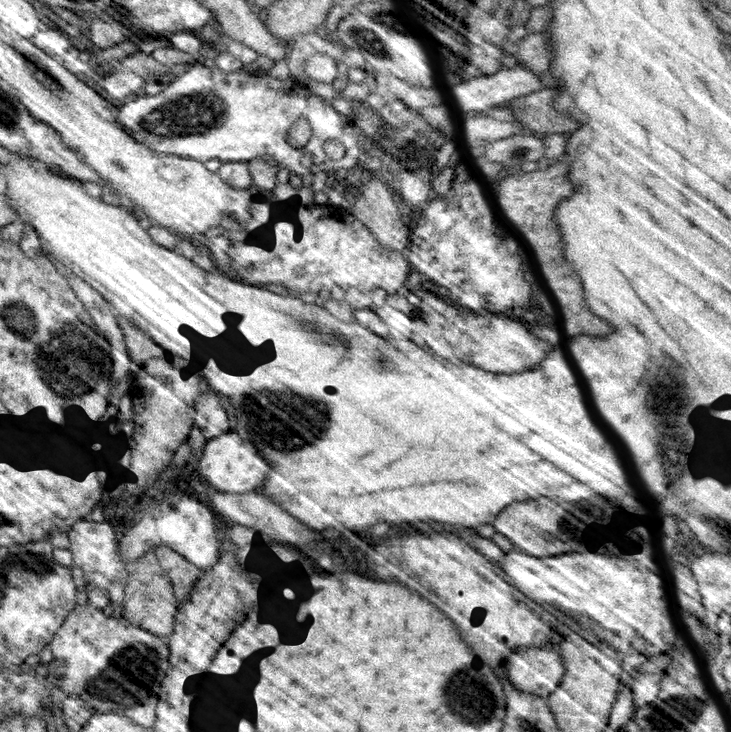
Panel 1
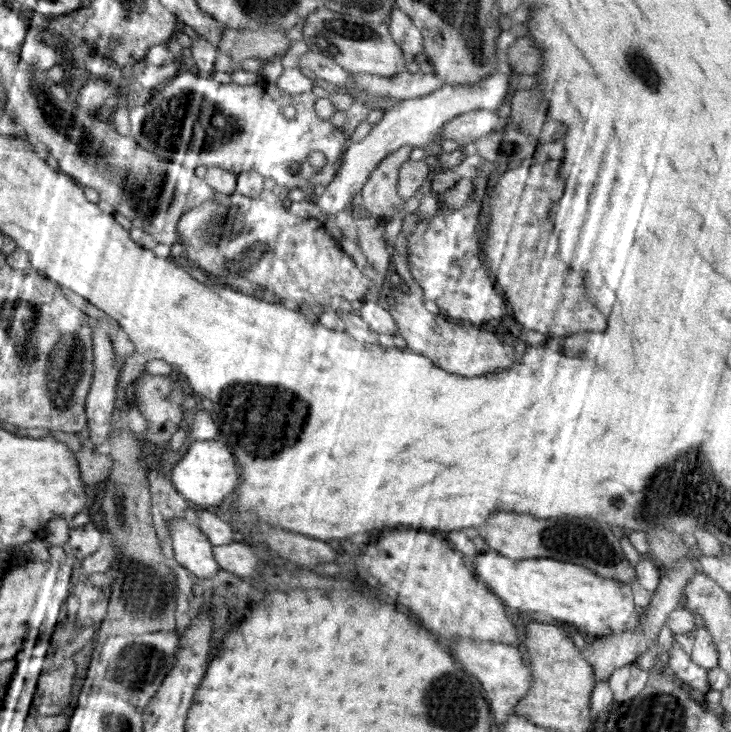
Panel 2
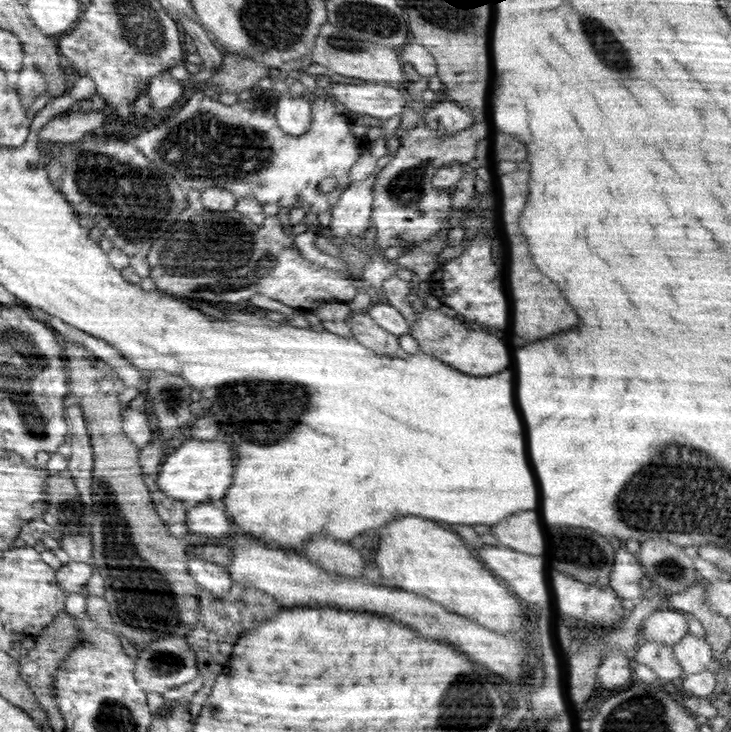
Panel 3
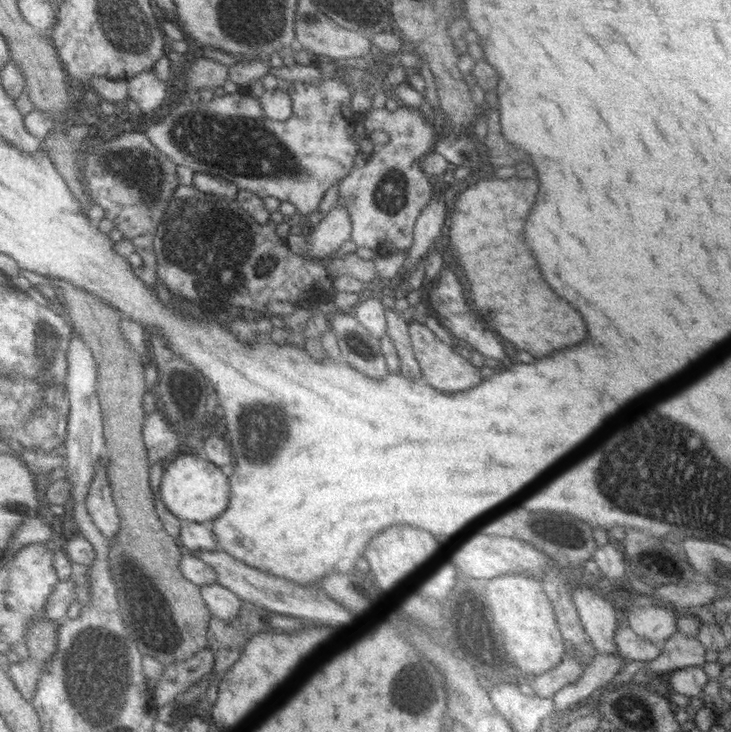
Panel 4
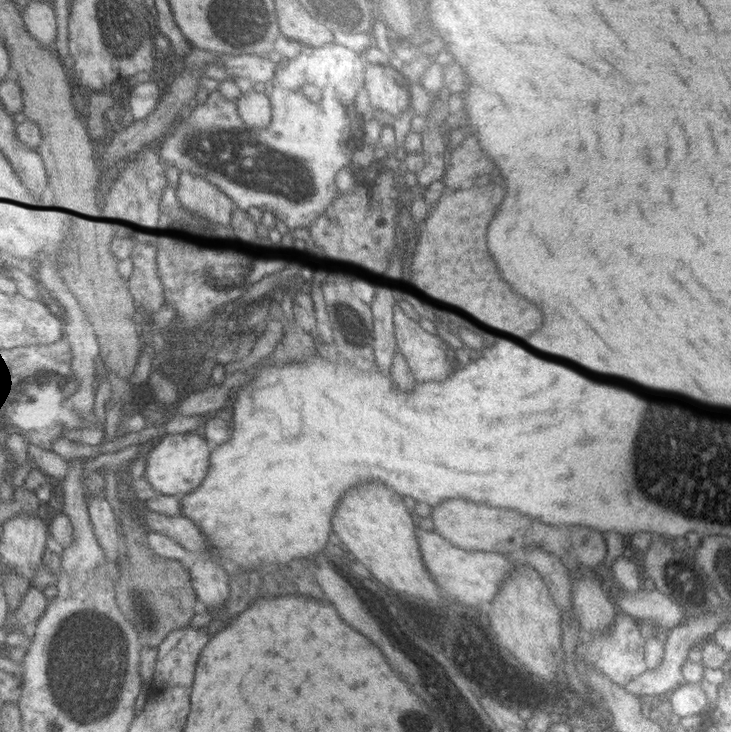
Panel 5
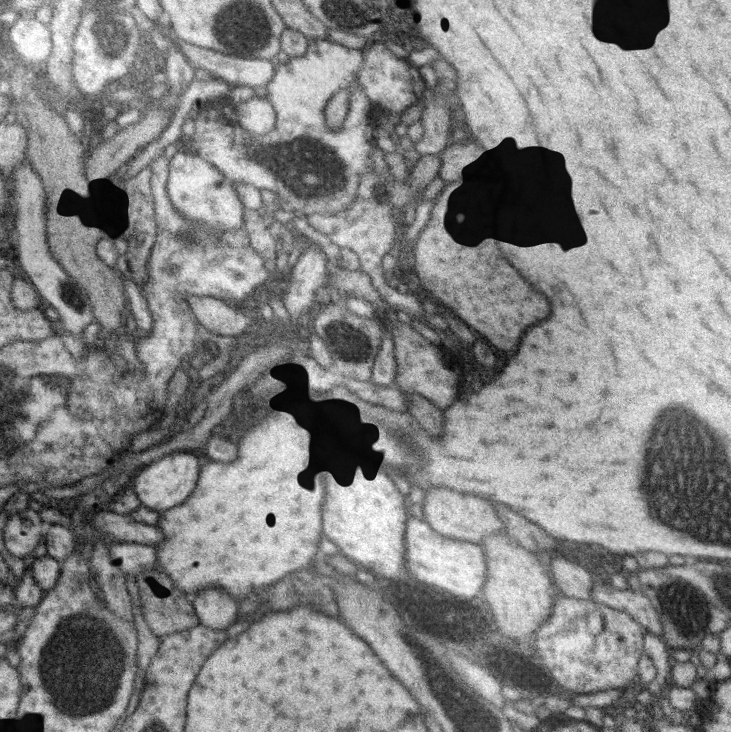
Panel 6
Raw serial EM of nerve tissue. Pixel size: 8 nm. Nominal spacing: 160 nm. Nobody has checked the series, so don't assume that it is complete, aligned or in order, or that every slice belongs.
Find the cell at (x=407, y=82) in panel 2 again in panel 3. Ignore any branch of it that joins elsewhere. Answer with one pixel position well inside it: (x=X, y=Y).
(x=382, y=101)

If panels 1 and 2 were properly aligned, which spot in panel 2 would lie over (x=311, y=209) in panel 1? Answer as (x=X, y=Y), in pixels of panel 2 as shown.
(x=300, y=214)

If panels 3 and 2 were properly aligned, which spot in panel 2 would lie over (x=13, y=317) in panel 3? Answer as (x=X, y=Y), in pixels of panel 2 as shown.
(x=34, y=293)

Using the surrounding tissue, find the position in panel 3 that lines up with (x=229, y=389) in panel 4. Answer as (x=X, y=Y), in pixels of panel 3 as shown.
(x=220, y=380)

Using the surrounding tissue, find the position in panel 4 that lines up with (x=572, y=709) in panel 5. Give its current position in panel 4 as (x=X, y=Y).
(x=561, y=683)

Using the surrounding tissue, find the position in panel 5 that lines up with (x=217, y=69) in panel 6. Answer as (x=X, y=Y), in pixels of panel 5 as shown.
(x=212, y=69)

